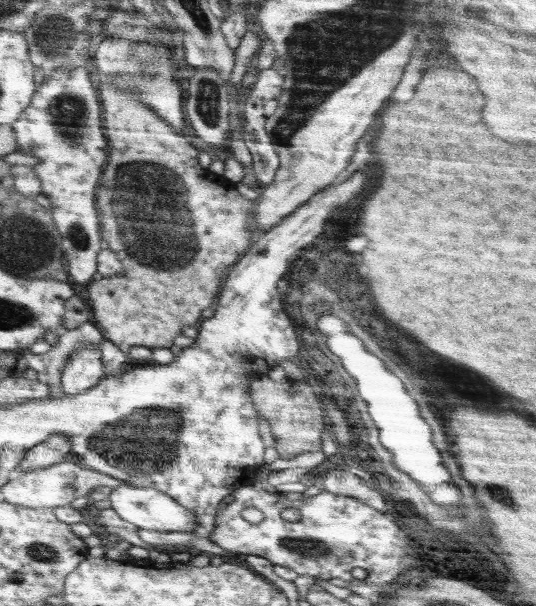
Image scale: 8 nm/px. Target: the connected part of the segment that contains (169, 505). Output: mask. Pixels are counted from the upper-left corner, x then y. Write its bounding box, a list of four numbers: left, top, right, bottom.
[109,485,195,533]

